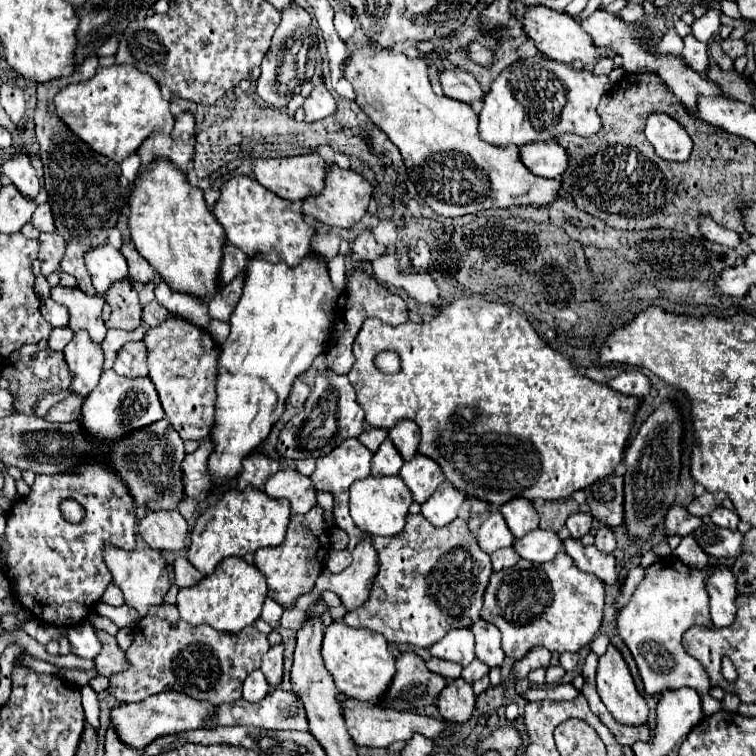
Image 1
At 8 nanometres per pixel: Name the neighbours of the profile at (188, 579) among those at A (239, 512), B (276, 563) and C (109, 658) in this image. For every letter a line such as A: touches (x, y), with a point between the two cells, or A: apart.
A: touches (194, 564)
B: apart
C: apart

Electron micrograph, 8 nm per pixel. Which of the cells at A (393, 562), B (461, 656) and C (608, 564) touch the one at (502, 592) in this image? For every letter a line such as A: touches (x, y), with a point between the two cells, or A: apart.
A: touches (483, 594)
B: apart
C: touches (583, 570)

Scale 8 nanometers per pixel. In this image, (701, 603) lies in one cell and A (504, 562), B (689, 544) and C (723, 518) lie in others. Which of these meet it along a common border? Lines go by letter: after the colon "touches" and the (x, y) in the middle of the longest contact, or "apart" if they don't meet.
A: apart
B: touches (687, 564)
C: apart

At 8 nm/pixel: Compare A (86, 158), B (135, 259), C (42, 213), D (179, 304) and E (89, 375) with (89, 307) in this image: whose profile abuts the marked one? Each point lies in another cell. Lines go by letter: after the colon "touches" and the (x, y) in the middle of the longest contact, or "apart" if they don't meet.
A: touches (87, 294)
B: apart
C: apart
D: apart
E: touches (89, 335)

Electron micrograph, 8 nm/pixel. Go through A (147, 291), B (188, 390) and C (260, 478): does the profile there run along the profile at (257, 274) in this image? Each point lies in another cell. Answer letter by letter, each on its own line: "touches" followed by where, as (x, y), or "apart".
A: apart
B: touches (214, 391)
C: touches (242, 465)

